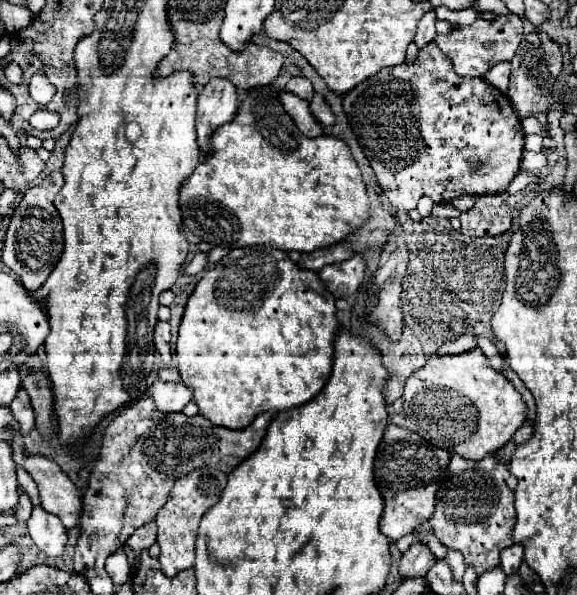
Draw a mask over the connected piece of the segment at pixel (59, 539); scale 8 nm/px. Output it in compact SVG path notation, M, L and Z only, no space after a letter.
M35 506L31 512L31 518L27 520L27 528L29 528L29 536L33 538L33 542L47 556L55 558L65 552L65 546L69 540L67 530L55 514L49 514L41 506Z

